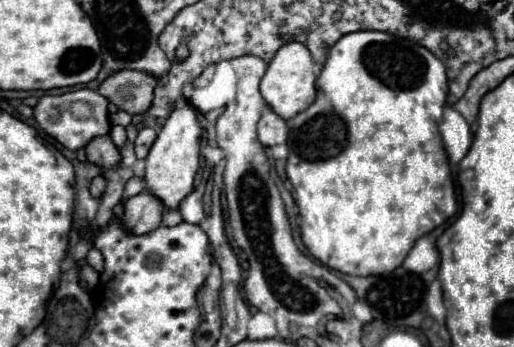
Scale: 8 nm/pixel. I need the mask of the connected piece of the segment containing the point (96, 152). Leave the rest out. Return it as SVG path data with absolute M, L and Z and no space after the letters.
M95 137L85 147L89 163L95 163L105 169L115 169L121 163L121 153L109 137Z

